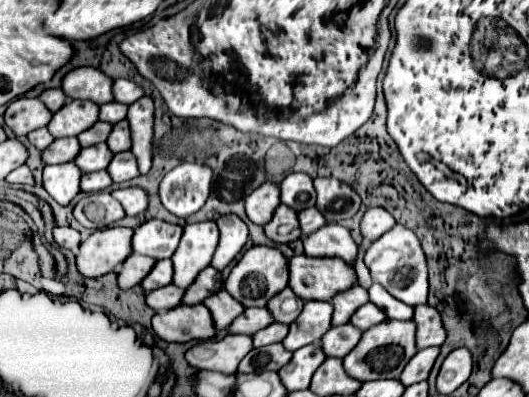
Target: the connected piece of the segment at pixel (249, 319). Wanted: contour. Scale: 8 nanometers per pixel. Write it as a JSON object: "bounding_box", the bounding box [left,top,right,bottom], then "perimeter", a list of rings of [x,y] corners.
{"bounding_box":[229,308,273,334],"perimeter":[[[247,308],[241,316],[237,316],[237,320],[233,320],[233,324],[229,326],[229,332],[255,334],[257,330],[269,326],[271,322],[273,318],[267,308]]]}

